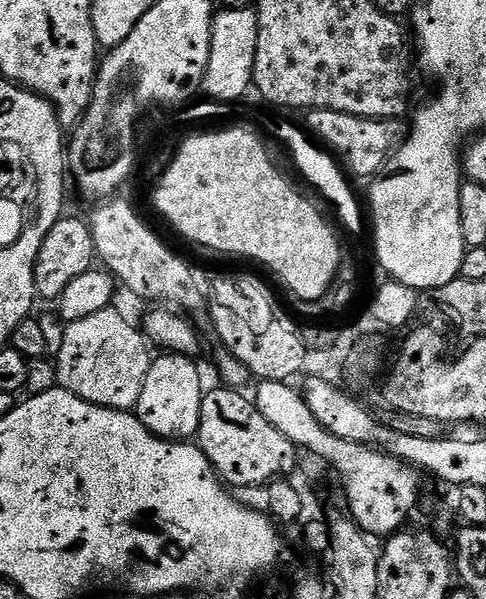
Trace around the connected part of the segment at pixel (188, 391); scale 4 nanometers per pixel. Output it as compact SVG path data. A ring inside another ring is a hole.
M175 352L156 356L142 385L141 396L135 406L135 414L151 434L172 441L187 441L199 432L200 407L205 394L201 375L195 361Z

